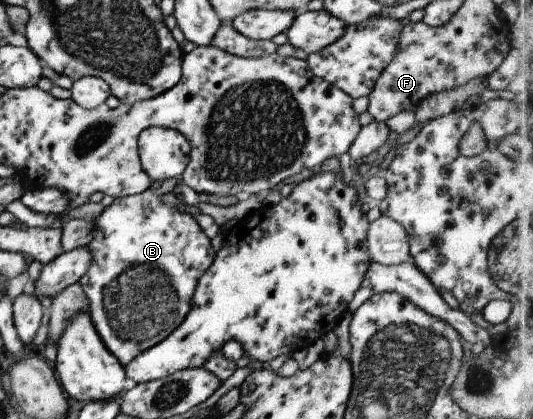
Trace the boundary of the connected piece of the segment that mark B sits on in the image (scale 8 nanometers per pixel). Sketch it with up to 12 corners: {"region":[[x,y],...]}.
{"region":[[150,188],[95,219],[78,280],[124,367],[184,319],[215,252]]}

